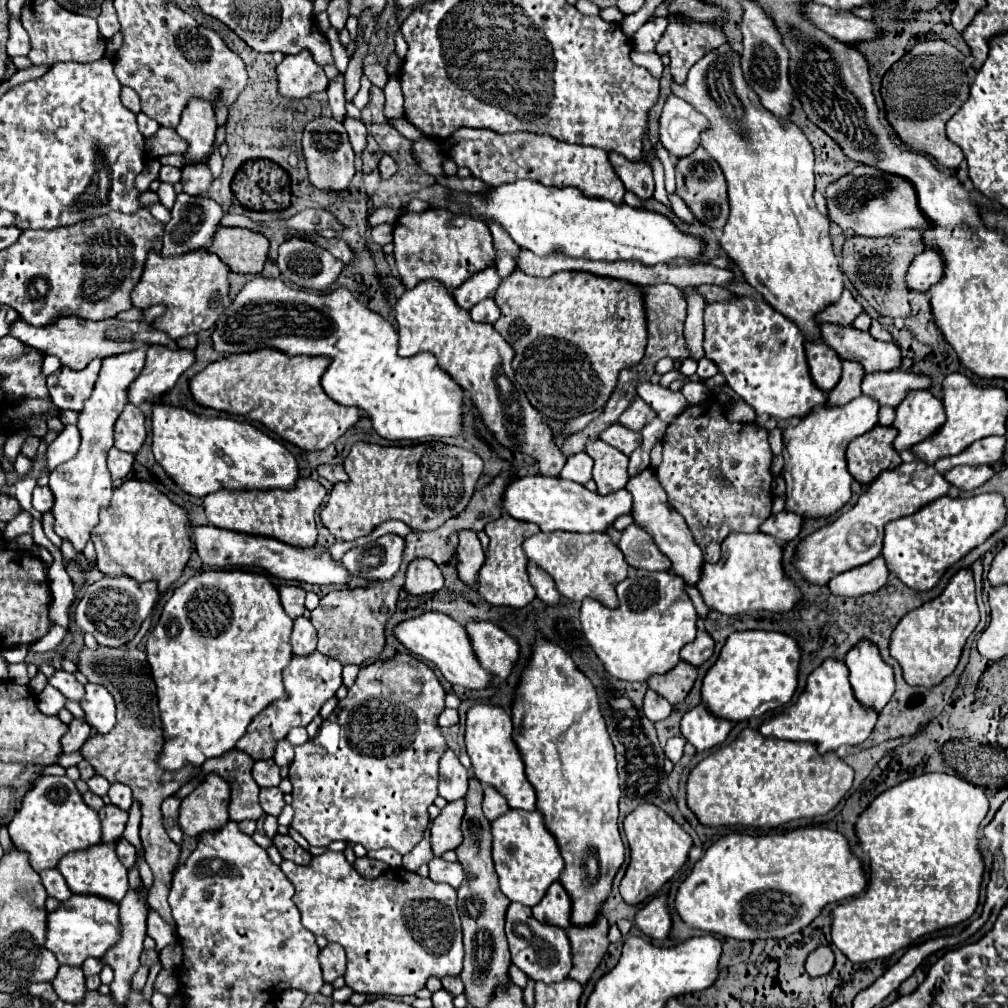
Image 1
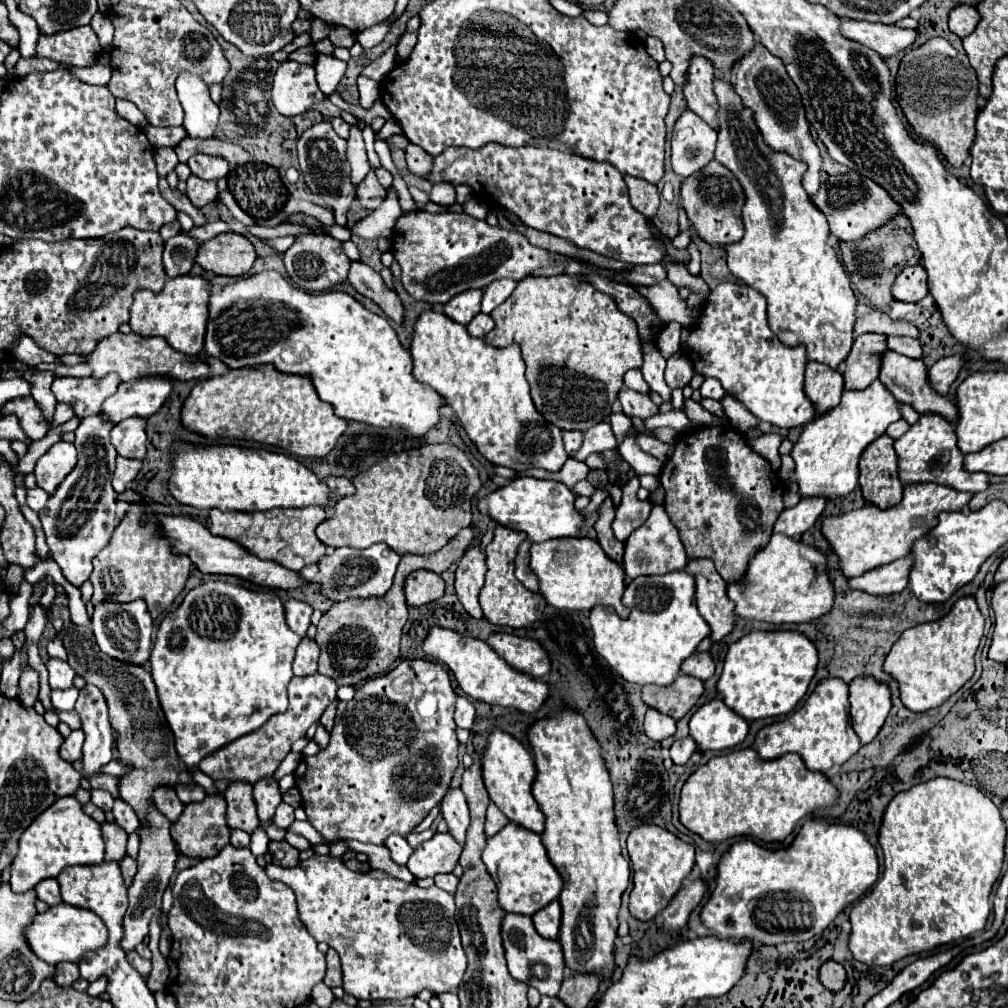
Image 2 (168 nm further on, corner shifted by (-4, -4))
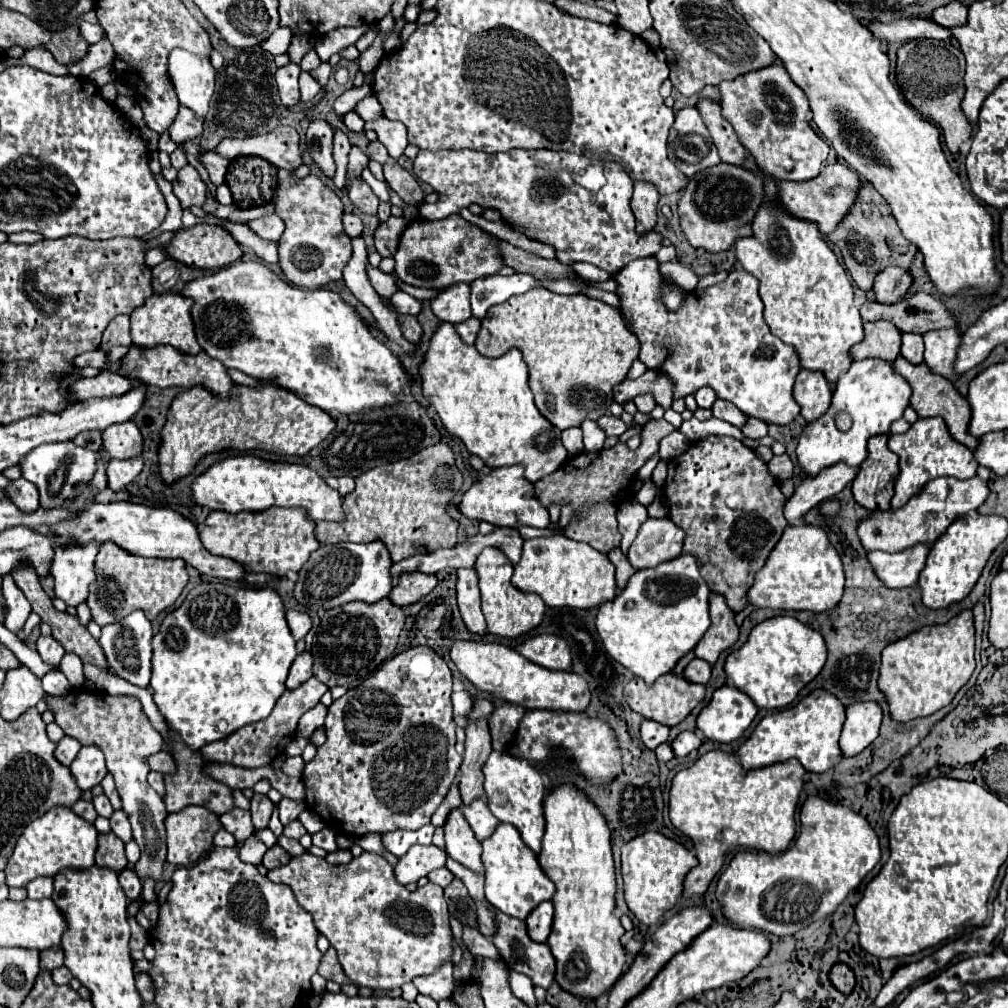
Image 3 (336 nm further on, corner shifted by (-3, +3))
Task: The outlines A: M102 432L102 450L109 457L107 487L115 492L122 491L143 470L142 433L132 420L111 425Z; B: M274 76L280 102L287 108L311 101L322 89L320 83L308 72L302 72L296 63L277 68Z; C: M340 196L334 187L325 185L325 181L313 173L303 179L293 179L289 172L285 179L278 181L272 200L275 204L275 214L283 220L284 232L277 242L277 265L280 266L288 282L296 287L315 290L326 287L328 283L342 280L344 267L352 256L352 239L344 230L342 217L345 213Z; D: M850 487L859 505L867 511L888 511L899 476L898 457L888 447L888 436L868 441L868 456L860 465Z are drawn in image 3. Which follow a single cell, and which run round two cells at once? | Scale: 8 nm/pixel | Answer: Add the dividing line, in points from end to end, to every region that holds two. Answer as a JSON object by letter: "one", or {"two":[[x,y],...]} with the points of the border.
{"A":{"two":[[141,455],[123,459],[109,458]]},"B":{"two":[[302,72],[297,80],[300,101]]},"C":"one","D":"one"}

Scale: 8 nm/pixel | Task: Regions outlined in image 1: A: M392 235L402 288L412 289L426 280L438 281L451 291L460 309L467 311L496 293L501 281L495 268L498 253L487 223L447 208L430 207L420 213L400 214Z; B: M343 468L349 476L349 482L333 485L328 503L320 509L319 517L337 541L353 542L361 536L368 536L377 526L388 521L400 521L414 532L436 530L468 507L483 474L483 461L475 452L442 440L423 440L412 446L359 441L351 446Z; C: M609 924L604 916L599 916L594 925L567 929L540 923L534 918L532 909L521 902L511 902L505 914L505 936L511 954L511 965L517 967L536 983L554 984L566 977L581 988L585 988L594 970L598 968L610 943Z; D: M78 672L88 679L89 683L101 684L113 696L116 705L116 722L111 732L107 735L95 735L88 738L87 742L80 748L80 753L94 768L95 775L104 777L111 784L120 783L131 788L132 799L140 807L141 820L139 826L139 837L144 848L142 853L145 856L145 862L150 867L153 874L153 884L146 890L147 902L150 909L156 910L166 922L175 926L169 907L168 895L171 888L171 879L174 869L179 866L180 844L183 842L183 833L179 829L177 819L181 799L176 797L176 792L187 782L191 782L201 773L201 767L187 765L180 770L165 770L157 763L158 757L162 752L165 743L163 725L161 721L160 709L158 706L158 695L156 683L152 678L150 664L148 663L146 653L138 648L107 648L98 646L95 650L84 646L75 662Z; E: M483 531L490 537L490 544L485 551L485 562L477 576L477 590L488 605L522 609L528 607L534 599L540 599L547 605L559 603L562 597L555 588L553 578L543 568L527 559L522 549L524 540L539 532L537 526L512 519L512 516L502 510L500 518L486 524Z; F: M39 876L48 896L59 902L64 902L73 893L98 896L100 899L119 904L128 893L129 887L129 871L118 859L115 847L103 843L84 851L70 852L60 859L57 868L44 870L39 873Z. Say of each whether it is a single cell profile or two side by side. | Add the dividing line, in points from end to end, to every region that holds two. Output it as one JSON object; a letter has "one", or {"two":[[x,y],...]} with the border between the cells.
{"A":{"two":[[494,267],[489,266],[476,272],[457,287],[450,290]]},"B":"one","C":{"two":[[565,929],[571,953],[571,967],[568,970],[568,976]]},"D":{"two":[[174,795],[167,797],[161,803],[160,810],[165,832],[178,845]]},"E":{"two":[[527,559],[525,566],[529,583],[535,590],[537,598]]},"F":{"two":[[57,868],[57,871],[72,892]]}}

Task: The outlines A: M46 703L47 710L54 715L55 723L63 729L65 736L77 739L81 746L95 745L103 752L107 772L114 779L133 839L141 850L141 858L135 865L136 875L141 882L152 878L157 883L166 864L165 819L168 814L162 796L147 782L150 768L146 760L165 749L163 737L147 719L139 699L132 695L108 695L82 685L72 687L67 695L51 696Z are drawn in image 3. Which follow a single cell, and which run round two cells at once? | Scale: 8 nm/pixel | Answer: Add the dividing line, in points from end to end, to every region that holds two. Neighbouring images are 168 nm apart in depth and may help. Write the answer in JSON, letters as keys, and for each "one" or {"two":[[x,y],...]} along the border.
{"A":"one"}

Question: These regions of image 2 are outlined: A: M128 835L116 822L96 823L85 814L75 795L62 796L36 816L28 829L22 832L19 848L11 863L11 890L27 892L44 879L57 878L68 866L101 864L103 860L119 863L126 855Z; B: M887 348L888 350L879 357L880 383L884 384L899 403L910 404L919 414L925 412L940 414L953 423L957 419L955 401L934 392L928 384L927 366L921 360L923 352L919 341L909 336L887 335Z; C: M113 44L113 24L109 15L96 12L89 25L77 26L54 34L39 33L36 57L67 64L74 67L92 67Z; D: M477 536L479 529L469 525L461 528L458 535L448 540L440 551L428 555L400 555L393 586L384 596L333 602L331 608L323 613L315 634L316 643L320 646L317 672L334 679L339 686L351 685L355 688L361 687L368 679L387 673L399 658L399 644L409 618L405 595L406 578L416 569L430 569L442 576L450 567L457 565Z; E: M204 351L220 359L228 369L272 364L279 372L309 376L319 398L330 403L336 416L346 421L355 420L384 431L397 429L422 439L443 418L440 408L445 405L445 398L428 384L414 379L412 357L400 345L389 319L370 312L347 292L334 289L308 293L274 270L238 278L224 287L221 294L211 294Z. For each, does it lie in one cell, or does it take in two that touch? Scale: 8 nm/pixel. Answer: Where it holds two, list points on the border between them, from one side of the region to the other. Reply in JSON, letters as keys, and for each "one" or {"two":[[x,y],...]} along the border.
{"A":{"two":[[101,824],[100,831],[104,842],[104,859]]},"B":{"two":[[888,349],[904,355],[920,359]]},"C":{"two":[[89,24],[100,45],[105,50]]},"D":"one","E":"one"}

